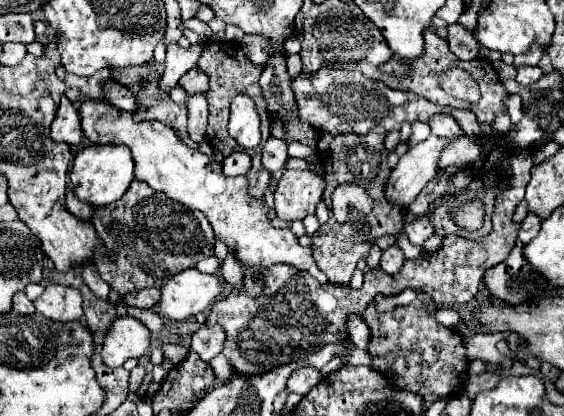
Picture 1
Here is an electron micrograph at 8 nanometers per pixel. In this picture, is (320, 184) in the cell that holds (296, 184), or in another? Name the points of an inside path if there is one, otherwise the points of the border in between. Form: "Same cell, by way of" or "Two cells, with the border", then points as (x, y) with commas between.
Same cell, by way of (315, 182)

